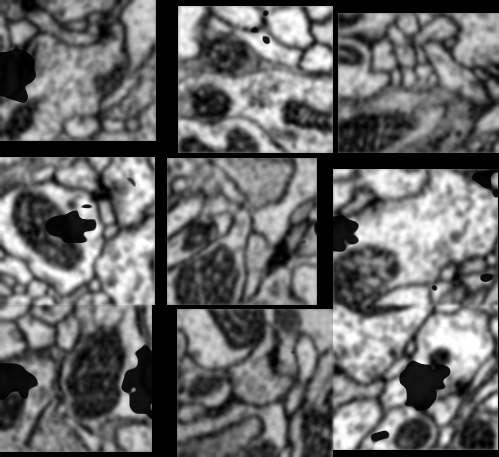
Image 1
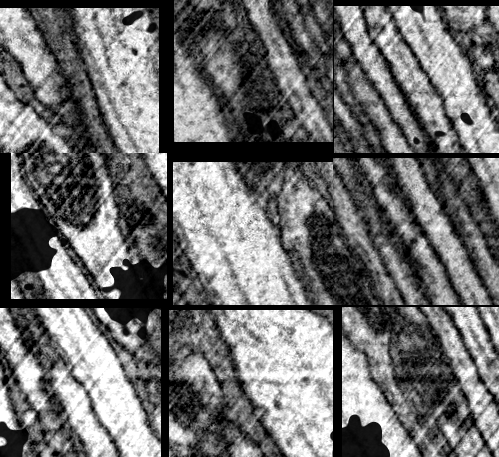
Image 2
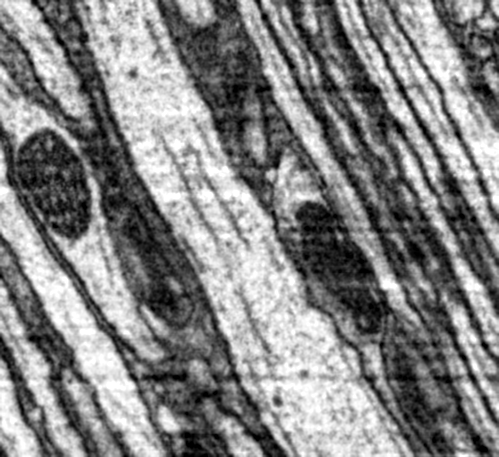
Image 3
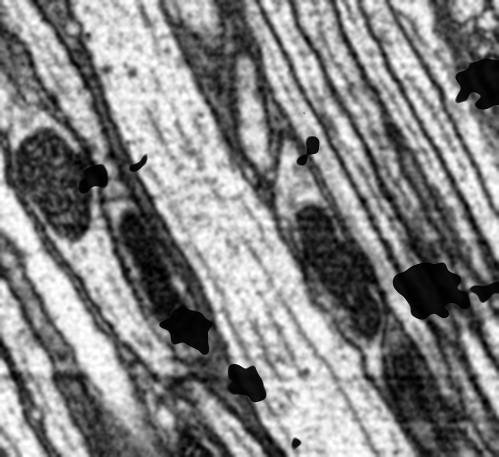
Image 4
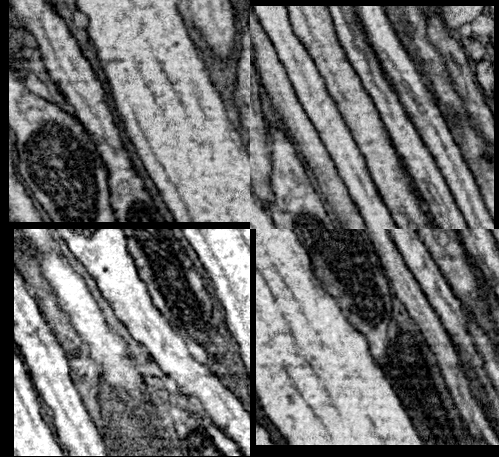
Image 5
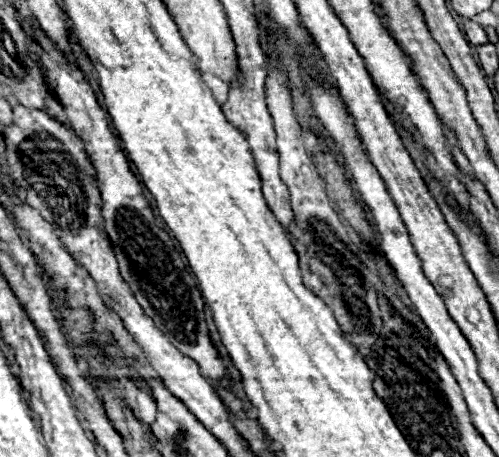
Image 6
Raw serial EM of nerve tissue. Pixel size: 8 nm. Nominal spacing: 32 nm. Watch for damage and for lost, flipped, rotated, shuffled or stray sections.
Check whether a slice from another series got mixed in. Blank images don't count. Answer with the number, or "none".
1

